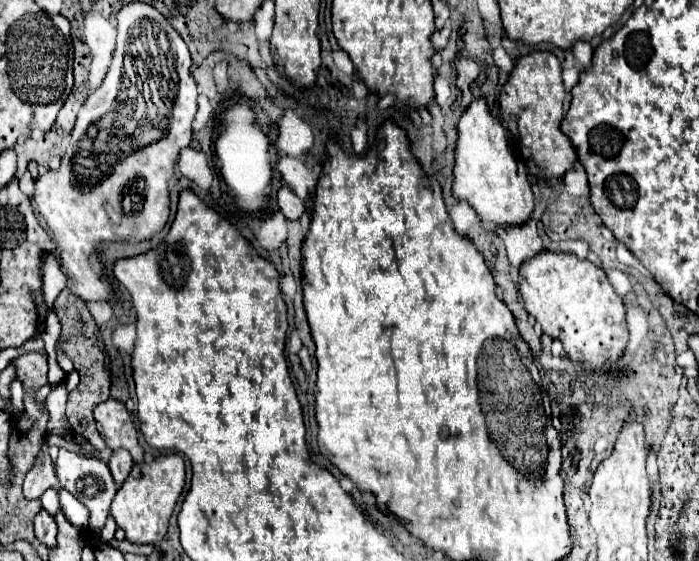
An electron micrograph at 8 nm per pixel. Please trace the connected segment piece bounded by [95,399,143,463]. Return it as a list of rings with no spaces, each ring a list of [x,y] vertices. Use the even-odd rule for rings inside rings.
[[[107,399],[95,407],[97,431],[111,449],[127,449],[135,463],[143,461],[143,449],[137,439],[137,429],[125,405],[115,399]]]

